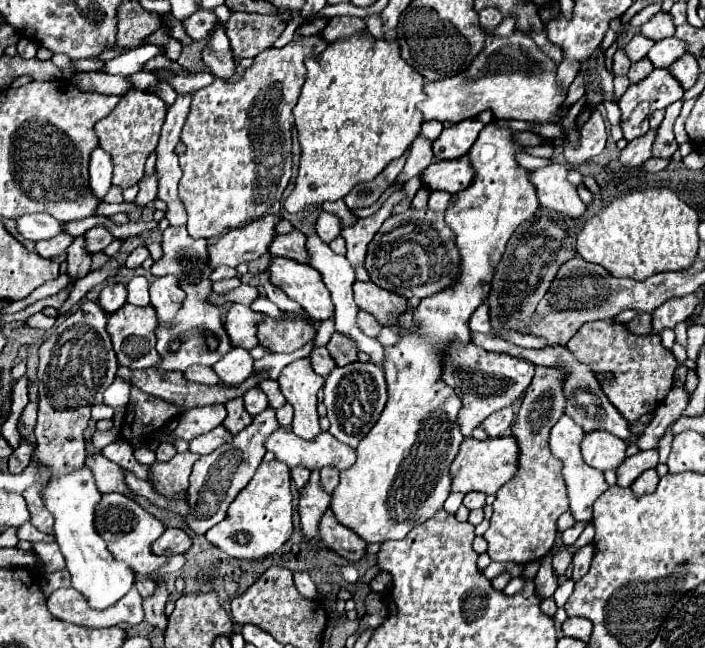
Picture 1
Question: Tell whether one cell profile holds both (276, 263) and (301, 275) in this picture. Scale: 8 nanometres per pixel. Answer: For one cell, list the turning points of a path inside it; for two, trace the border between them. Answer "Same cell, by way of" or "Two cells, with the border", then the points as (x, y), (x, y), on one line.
Same cell, by way of (286, 274)

